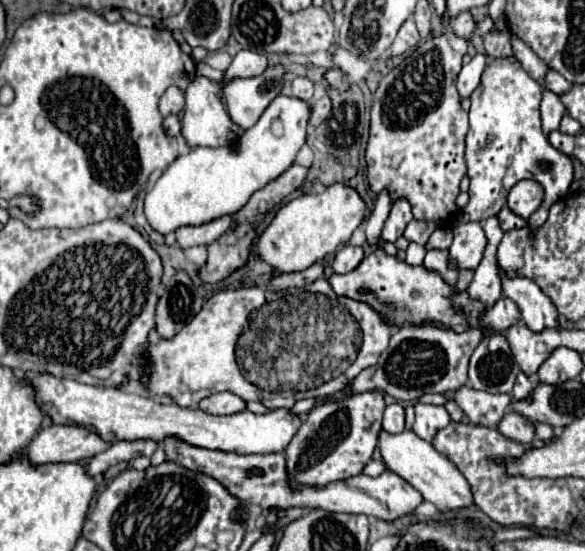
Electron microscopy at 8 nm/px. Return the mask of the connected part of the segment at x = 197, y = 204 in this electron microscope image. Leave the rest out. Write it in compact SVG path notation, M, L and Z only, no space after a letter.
M281 94L267 106L259 122L253 128L249 128L237 144L225 148L193 148L193 152L179 156L155 182L153 190L145 196L145 216L151 228L157 230L159 234L169 234L181 226L201 226L221 216L237 214L249 202L253 192L261 190L263 186L279 178L293 164L295 154L305 144L307 122L309 122L309 104Z

